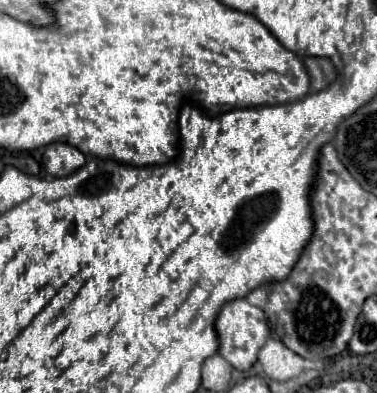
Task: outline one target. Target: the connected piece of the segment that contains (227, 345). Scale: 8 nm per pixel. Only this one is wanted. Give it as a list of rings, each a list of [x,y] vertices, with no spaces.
[[[246,297],[242,299],[234,299],[234,301],[228,301],[218,319],[216,319],[216,325],[214,325],[216,333],[218,333],[218,339],[220,339],[220,347],[218,347],[218,353],[238,371],[248,371],[254,363],[256,363],[256,355],[260,351],[260,347],[266,343],[268,335],[270,335],[270,327],[266,323],[266,315],[262,309],[250,305],[246,301]]]

